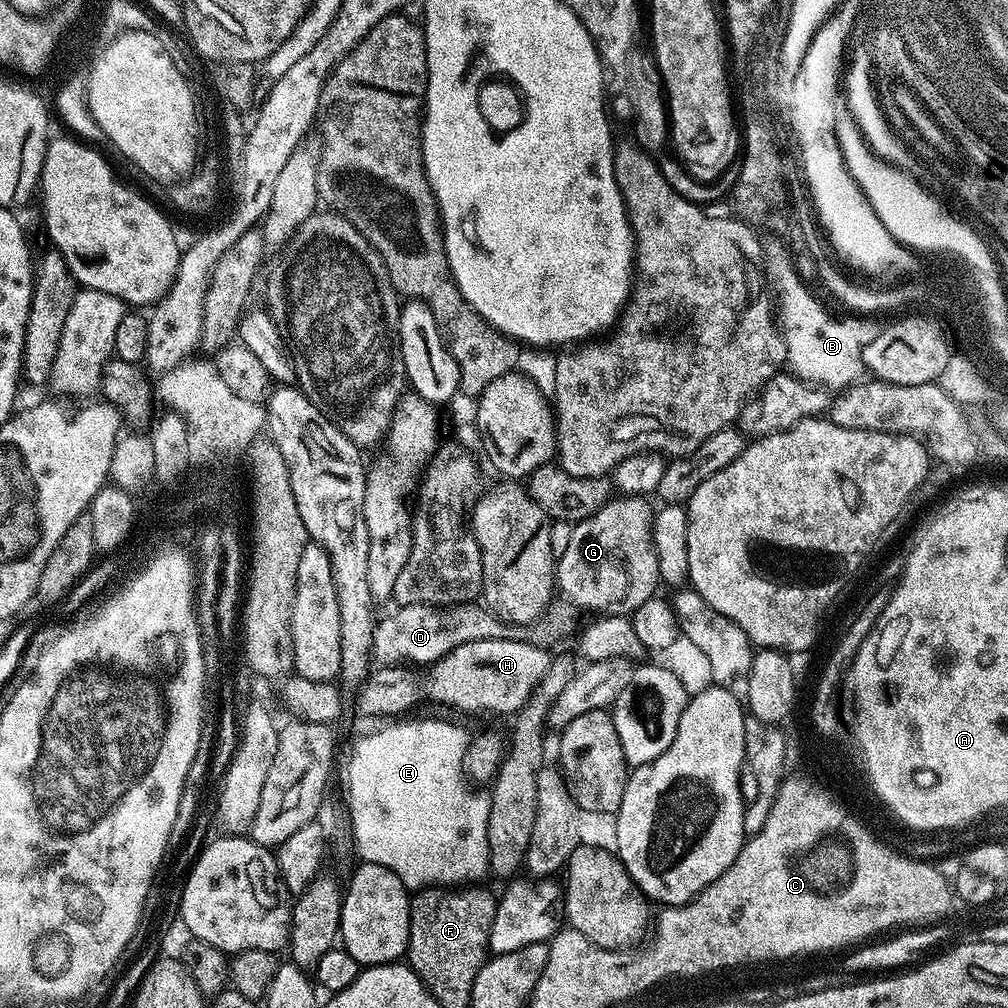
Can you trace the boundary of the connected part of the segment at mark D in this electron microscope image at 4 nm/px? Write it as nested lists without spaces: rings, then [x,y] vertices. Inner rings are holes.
[[[473,603],[453,605],[449,611],[442,611],[435,605],[405,604],[396,612],[377,621],[372,634],[370,649],[373,661],[379,667],[394,668],[405,664],[431,665],[466,642],[482,641],[486,638],[503,635],[503,627],[493,615],[487,614],[483,607]],[[446,612],[450,612],[450,615]],[[486,614],[488,617],[486,617]]]

